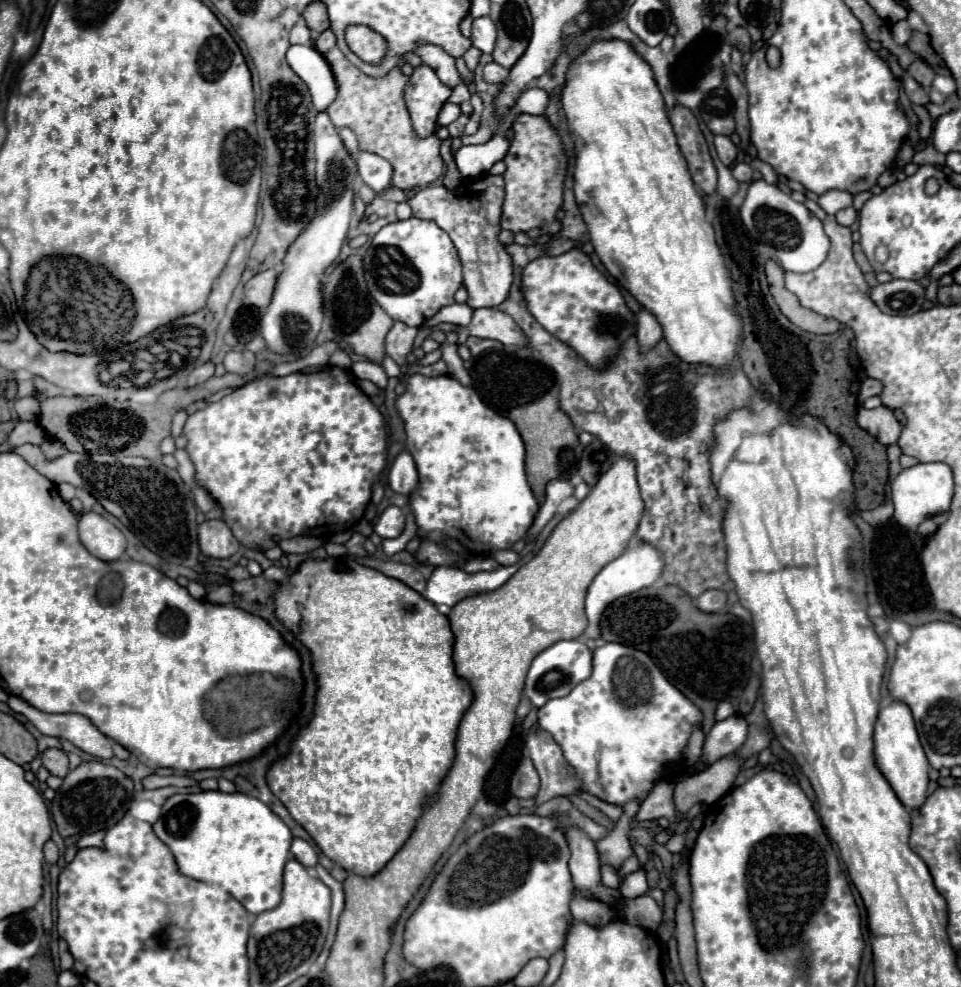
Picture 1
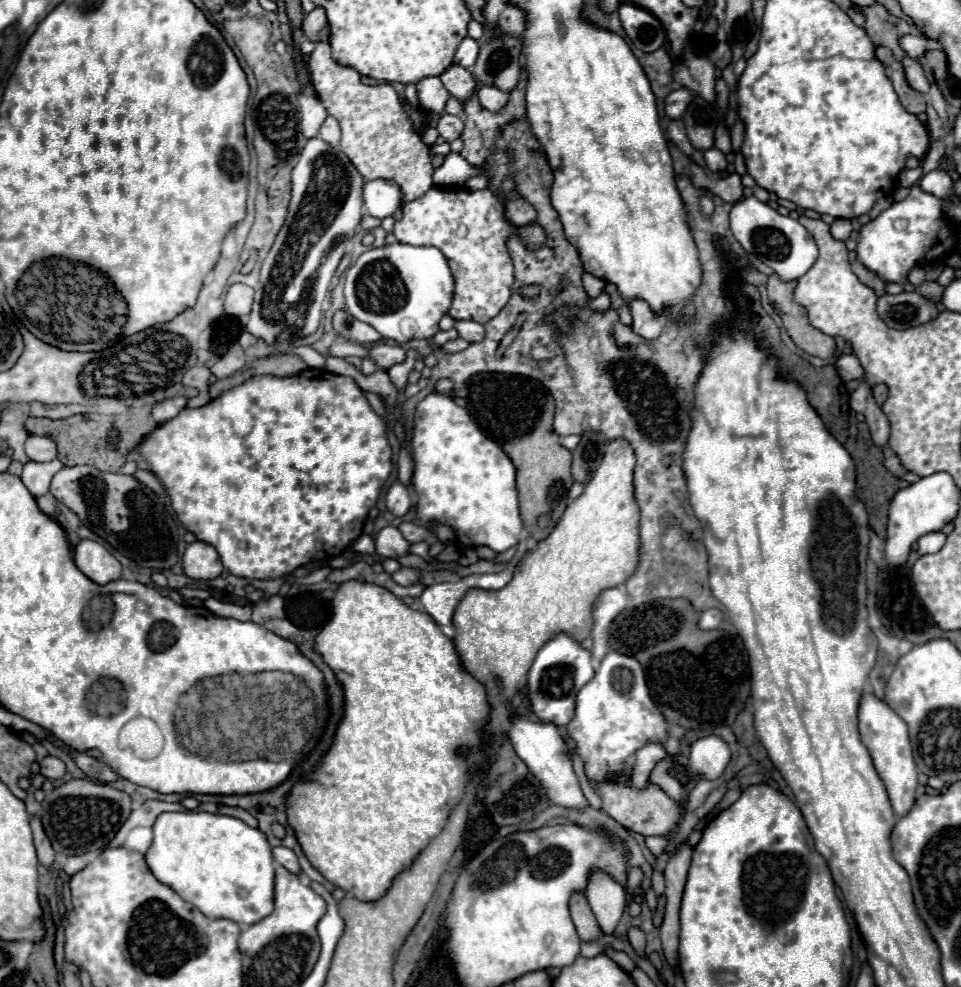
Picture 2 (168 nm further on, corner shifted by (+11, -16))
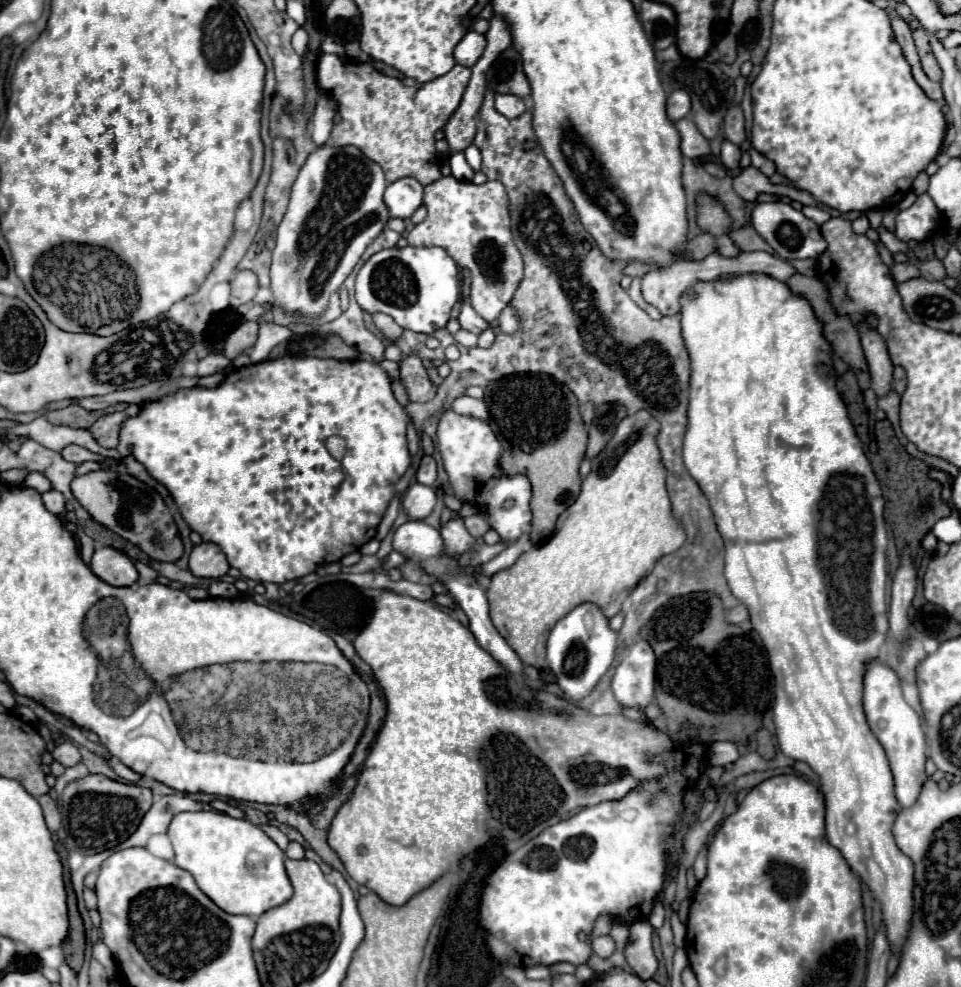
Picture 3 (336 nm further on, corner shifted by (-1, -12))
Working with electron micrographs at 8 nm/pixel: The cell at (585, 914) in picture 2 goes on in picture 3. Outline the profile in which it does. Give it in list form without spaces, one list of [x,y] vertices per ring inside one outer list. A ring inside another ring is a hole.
[[[596,936],[596,938],[592,940],[592,948],[594,948],[594,952],[596,952],[600,958],[608,958],[608,956],[614,952],[616,944],[614,944],[614,938],[612,938],[612,936]]]

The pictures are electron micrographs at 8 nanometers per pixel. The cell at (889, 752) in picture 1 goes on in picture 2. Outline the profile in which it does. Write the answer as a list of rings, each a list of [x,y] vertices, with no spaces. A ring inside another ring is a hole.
[[[864,692],[858,706],[858,728],[860,728],[860,738],[864,746],[870,750],[870,756],[874,760],[874,768],[888,790],[894,814],[904,816],[914,804],[916,786],[918,786],[918,772],[912,756],[906,722],[884,700],[876,698],[870,692]]]

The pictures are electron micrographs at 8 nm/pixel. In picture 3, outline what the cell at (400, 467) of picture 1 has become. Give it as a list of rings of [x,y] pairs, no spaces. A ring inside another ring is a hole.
[[[418,482],[412,484],[402,498],[402,508],[412,520],[426,518],[432,512],[434,504],[436,504],[436,492],[430,486],[424,486]]]

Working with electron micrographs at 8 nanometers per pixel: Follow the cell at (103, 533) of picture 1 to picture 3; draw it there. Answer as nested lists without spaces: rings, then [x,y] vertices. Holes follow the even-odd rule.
[[[112,546],[96,548],[90,568],[100,580],[112,586],[132,586],[138,580],[138,570],[134,562]]]

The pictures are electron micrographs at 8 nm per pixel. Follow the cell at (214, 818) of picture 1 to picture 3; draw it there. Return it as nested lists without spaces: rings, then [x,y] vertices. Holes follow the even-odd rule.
[[[216,810],[180,812],[172,818],[168,836],[174,846],[174,864],[188,870],[198,888],[228,914],[262,916],[290,900],[292,888],[284,870],[284,852],[256,824]]]

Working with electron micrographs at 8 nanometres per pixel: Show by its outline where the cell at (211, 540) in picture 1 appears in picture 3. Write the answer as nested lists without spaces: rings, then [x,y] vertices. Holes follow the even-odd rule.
[[[202,542],[194,546],[190,554],[190,572],[200,578],[220,578],[228,574],[230,566],[226,560],[226,554],[220,546],[212,542]]]

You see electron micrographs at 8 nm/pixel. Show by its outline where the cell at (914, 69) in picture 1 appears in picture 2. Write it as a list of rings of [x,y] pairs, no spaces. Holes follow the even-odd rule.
[[[904,56],[904,58],[902,58],[902,64],[904,64],[904,70],[906,70],[908,84],[910,84],[914,90],[926,94],[928,88],[930,88],[930,84],[928,84],[928,80],[926,80],[926,76],[924,76],[922,64],[920,64],[918,60],[910,58],[910,56]]]

